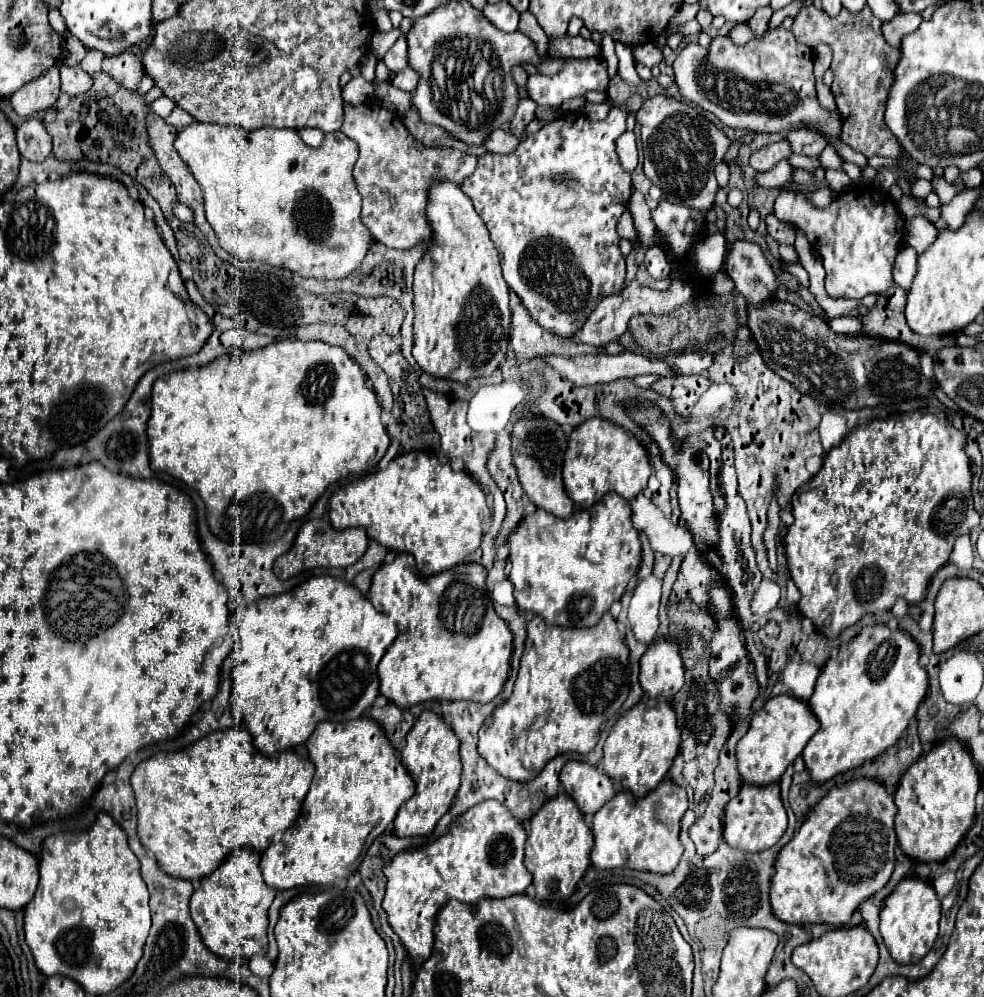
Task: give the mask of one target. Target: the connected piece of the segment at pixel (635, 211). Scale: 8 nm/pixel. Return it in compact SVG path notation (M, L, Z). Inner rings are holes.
M638 190L632 192L632 198L630 198L630 204L628 204L628 210L630 210L632 218L634 218L634 226L636 226L638 232L642 234L642 236L640 236L640 240L644 242L642 248L644 248L644 250L652 248L652 246L654 246L652 236L654 236L656 226L654 226L652 212L650 212L650 208L648 208L648 204L646 204L642 192L638 192Z

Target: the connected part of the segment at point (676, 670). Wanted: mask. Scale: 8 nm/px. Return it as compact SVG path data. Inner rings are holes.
M656 640L640 662L640 686L648 696L672 700L684 684L684 666L674 640Z

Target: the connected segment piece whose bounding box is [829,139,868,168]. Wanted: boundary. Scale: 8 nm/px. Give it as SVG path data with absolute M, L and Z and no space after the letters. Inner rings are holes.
M841 139L837 141L833 141L829 144L831 144L835 148L835 150L844 160L848 162L849 161L854 162L858 164L860 168L864 168L868 164L867 159L863 154L854 151L847 144L845 144Z

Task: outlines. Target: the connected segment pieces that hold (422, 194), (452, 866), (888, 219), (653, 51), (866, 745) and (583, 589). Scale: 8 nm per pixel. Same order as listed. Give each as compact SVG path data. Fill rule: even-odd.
M376 100L360 106L344 106L342 132L358 144L360 156L354 166L358 192L362 194L362 222L372 230L374 240L388 248L408 250L432 238L426 220L428 190L434 182L462 184L476 170L478 158L454 148L428 148L418 142L402 122L402 116Z
M486 800L476 804L464 814L464 824L450 826L450 830L434 840L428 846L414 848L400 852L398 858L390 866L386 866L386 896L384 896L384 910L388 914L388 924L398 934L402 946L408 952L408 958L414 964L426 962L432 954L432 938L434 938L434 920L438 910L452 898L462 900L464 904L476 904L482 898L506 898L514 894L526 892L526 888L532 882L532 874L524 866L524 842L526 842L526 830L522 824L512 818L512 814L494 800Z
M854 186L834 196L832 204L818 208L808 200L806 190L786 192L776 198L774 212L800 228L810 246L820 254L826 268L826 292L830 298L860 300L870 292L884 294L894 286L892 268L906 236L906 222L898 204L874 186Z
M646 44L646 46L634 48L634 58L638 58L636 62L642 62L642 64L646 64L646 66L654 66L656 62L658 62L658 64L662 62L664 54L662 54L662 50L658 50L654 44Z
M886 624L864 626L862 632L848 644L848 648L840 650L832 656L824 668L820 670L814 694L808 700L810 710L820 722L818 732L806 744L802 758L806 762L806 770L810 772L816 784L824 784L840 772L848 772L858 768L870 760L874 760L880 752L894 746L908 722L916 716L918 704L924 700L928 690L928 672L920 664L920 648L916 640L902 632L890 630Z
M606 494L598 506L576 510L570 518L558 518L536 508L506 536L506 544L512 564L508 578L514 584L518 608L542 616L546 624L564 628L598 624L612 602L622 598L642 558L630 504L618 494ZM576 598L586 598L590 608L580 610L580 604L574 604Z

